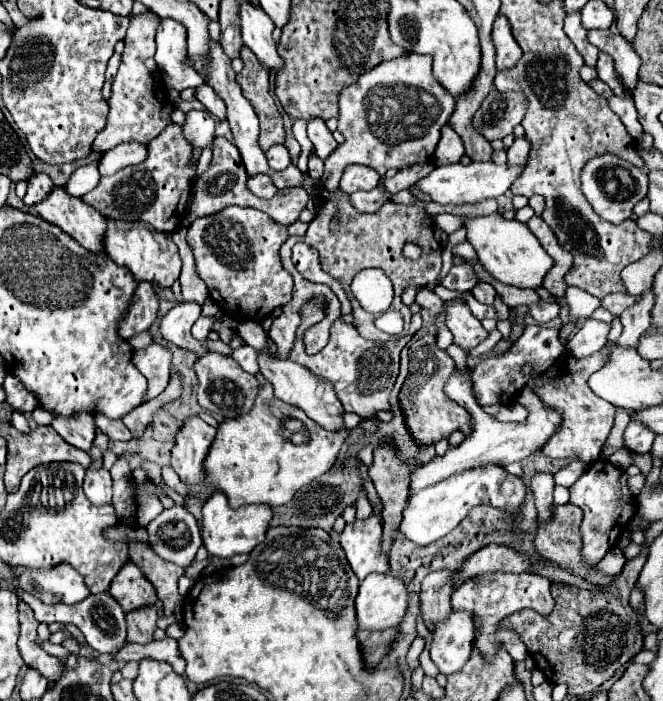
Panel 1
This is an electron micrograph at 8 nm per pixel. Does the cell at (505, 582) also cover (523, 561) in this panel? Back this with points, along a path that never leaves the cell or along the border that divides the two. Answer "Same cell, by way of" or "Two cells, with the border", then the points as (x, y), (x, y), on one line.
Two cells, with the border (456, 587), (484, 573), (512, 572), (518, 574), (530, 572)

